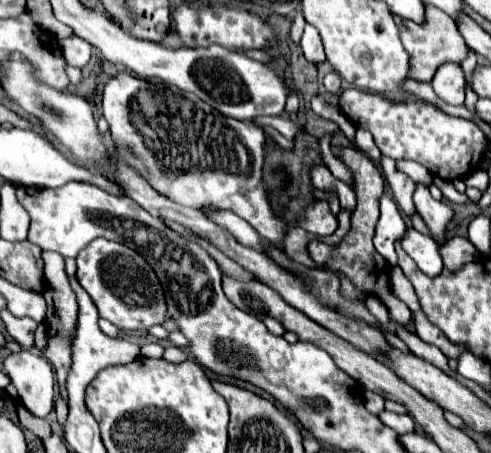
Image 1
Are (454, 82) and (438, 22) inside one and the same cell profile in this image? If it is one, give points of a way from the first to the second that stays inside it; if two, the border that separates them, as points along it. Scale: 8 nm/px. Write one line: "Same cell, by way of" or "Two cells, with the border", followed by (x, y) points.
Two cells, with the border (430, 83), (432, 81), (432, 78), (434, 77), (434, 74), (436, 73), (436, 70), (442, 64), (448, 62), (460, 63)

